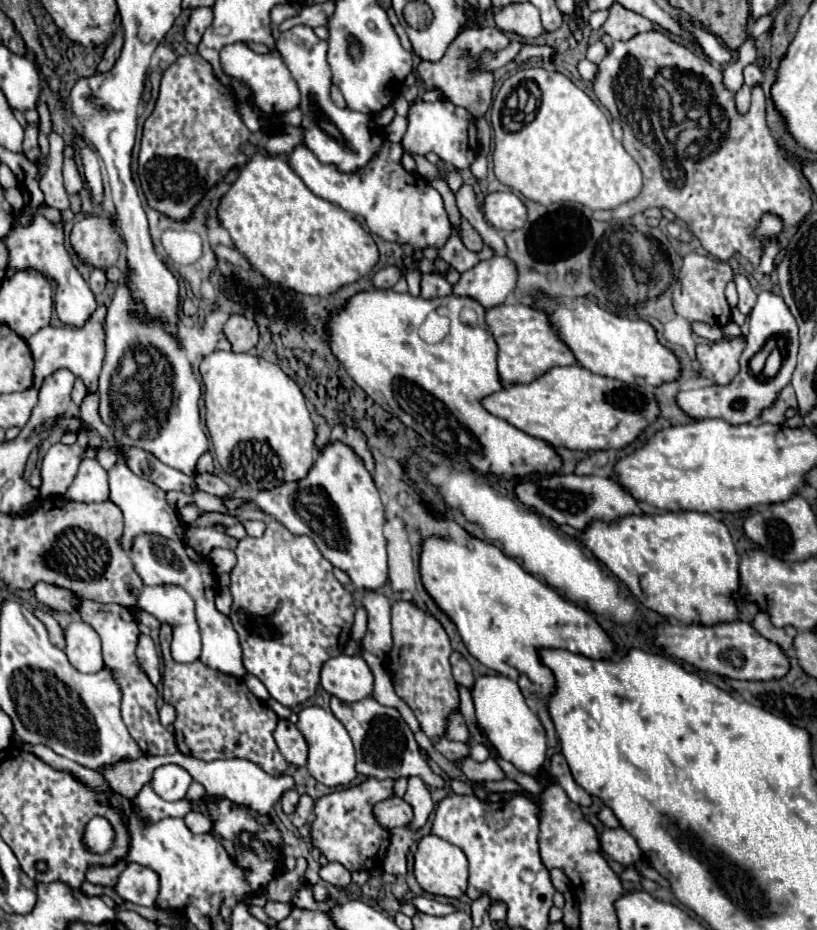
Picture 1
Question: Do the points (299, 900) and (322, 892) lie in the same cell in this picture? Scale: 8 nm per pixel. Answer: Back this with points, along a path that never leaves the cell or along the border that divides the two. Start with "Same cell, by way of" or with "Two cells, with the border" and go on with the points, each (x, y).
Two cells, with the border (305, 886), (308, 887), (309, 892), (313, 893), (313, 900), (316, 900), (317, 904), (326, 904)

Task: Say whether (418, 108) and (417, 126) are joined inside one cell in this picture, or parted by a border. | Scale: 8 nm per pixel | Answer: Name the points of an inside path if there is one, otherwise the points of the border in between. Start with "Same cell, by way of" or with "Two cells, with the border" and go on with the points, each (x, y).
Same cell, by way of (426, 119)

